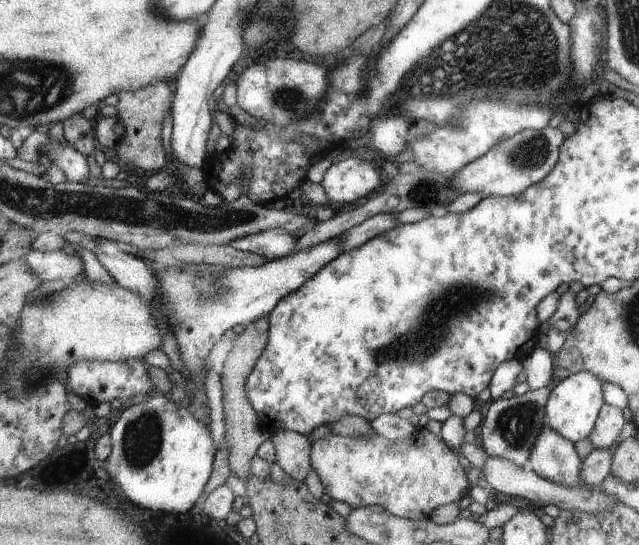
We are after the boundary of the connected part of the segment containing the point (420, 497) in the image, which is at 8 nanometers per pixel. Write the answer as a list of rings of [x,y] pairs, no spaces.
[[[418,426],[411,436],[395,441],[375,433],[369,437],[355,438],[330,434],[312,442],[311,464],[325,487],[325,493],[332,499],[347,503],[352,509],[381,506],[392,515],[404,519],[429,519],[431,511],[437,507],[460,501],[469,487],[457,455],[447,447],[440,435],[434,435],[427,427]]]

